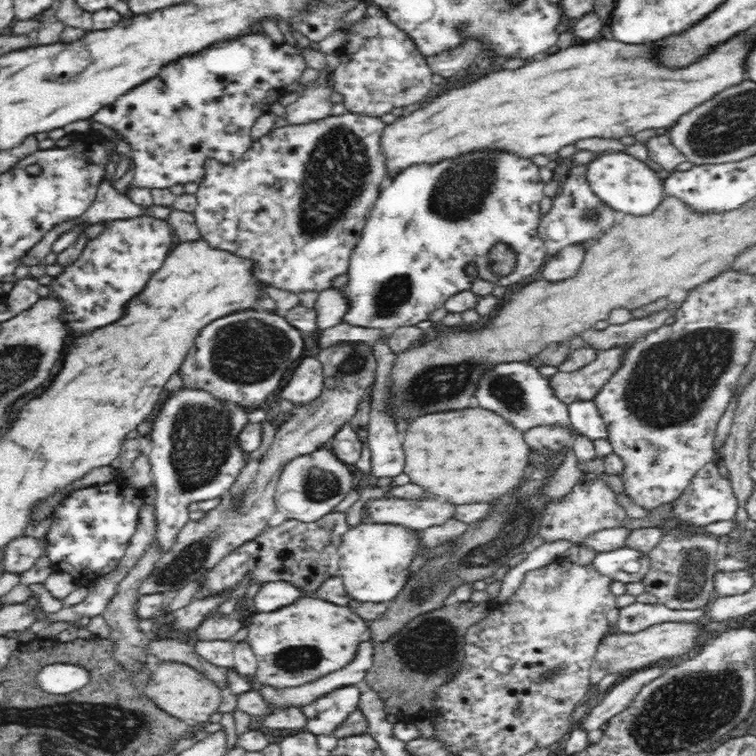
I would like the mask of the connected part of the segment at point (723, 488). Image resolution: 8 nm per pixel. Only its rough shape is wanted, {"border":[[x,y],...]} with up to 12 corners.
{"border":[[707,464],[673,503],[675,524],[730,521],[731,484]]}

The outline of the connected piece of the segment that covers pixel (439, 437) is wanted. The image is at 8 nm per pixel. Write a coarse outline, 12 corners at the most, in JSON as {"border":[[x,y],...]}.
{"border":[[482,408],[420,416],[402,444],[411,482],[490,502],[533,458]]}

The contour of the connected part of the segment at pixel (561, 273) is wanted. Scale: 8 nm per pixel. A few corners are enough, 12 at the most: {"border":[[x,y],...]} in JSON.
{"border":[[576,245],[551,256],[544,266],[546,282],[576,276],[584,256]]}

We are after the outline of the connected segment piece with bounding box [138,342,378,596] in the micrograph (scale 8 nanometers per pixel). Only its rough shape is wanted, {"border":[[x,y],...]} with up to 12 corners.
{"border":[[366,342],[317,353],[324,396],[203,522],[175,534],[140,596],[178,591],[262,533],[284,465],[358,412],[378,359]]}

